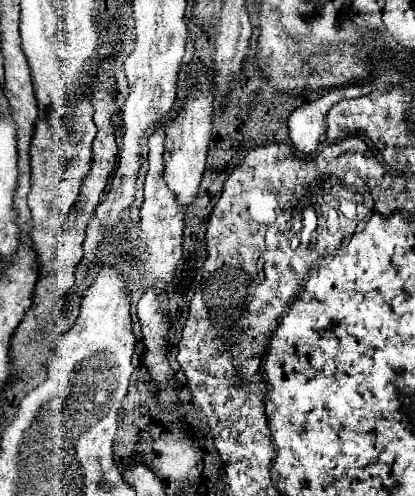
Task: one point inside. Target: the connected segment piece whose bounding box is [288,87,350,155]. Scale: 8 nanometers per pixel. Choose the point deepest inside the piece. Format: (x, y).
(307, 124)

